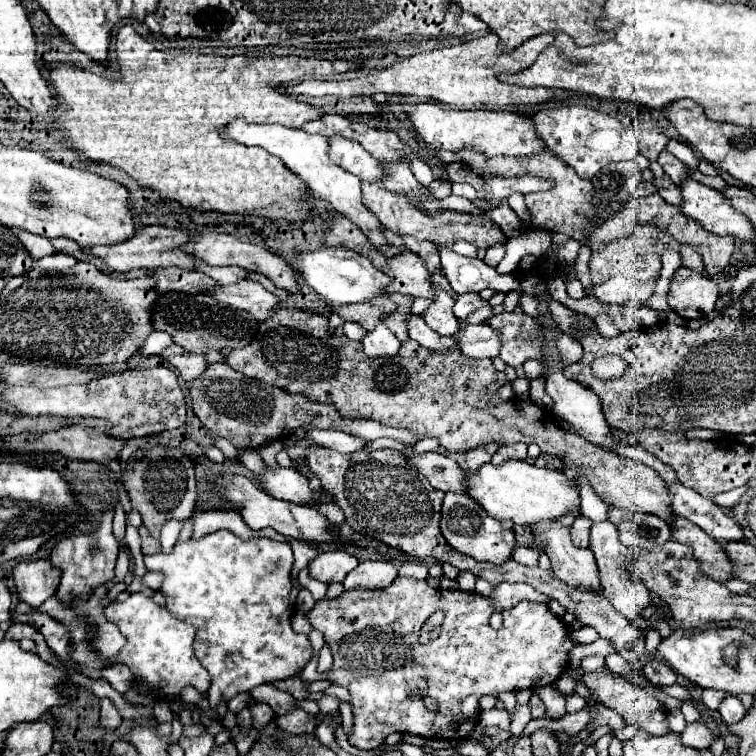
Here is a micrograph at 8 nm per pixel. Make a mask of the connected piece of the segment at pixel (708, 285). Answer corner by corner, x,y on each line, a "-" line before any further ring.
676,271
676,281
670,285
668,305
680,317
688,319
691,329
710,321
708,313
714,309
720,291
718,283
696,271

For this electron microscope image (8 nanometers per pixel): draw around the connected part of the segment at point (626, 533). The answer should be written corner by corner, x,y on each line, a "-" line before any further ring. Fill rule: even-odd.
610,507
610,521
620,533
620,541
626,547
656,547
670,539
670,527
656,515
620,511

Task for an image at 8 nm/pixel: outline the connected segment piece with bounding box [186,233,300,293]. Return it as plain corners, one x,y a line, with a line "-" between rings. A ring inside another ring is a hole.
196,233
196,235
192,237
192,243
188,243
186,251
188,251
190,255
194,255
194,257
206,261
208,265
238,265
238,267
242,267
242,269
246,269
246,271
266,275
266,277
268,277
270,281
274,281
274,285
280,287
280,289
286,289
286,291
290,291
290,293
300,291
300,283
298,283
298,279
296,279
296,271
292,269
292,265
290,265
286,259
282,259
280,255
276,255
276,253
272,253
272,251
266,251
266,249
262,249
262,247
258,247
258,245
238,241
238,239
232,237
232,235
224,235
224,233
204,233
204,235
200,235
200,233

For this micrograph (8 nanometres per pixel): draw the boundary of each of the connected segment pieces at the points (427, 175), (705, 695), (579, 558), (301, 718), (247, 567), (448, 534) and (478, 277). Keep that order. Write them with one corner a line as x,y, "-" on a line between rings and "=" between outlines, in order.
412,159
412,161
410,161
410,169
412,169
414,177
416,177
422,185
426,185
426,187
436,179
434,173
432,173
432,169
430,169
426,163
422,163
420,159
=
704,689
704,691
702,691
702,701
704,701
704,705
710,707
710,709
718,709
720,701
722,701
725,696
726,693
716,689
=
544,521
532,525
532,529
548,539
546,553
552,561
552,573
556,579
574,589
602,591
594,555
590,549
578,549
570,543
570,527
558,527
556,521
=
296,707
284,717
276,717
276,723
282,731
286,731
290,735
304,735
304,733
314,733
318,719
314,715
302,711
300,707
=
216,531
202,539
178,541
170,555
146,555
144,563
148,571
162,571
166,575
162,583
166,609
176,619
182,619
198,629
194,639
194,653
204,665
204,669
212,675
212,685
208,691
208,703
212,711
222,699
230,701
234,695
250,691
252,687
274,683
302,673
306,663
314,657
314,649
308,641
308,635
294,633
290,623
290,573
294,565
294,555
288,543
280,543
266,537
242,541
230,531
=
446,493
444,505
442,505
442,521
440,521
442,535
446,541
464,555
470,555
476,561
488,561
494,565
506,563
514,549
516,549
516,537
512,531
504,531
502,523
492,519
472,497
468,495
456,495
456,493
=
440,247
440,259
442,259
442,271
446,273
452,289
456,293
468,293
468,291
482,291
486,287
494,291
518,291
524,295
520,281
512,275
498,275
496,269
488,267
480,259
468,259
462,255
456,255
450,247

